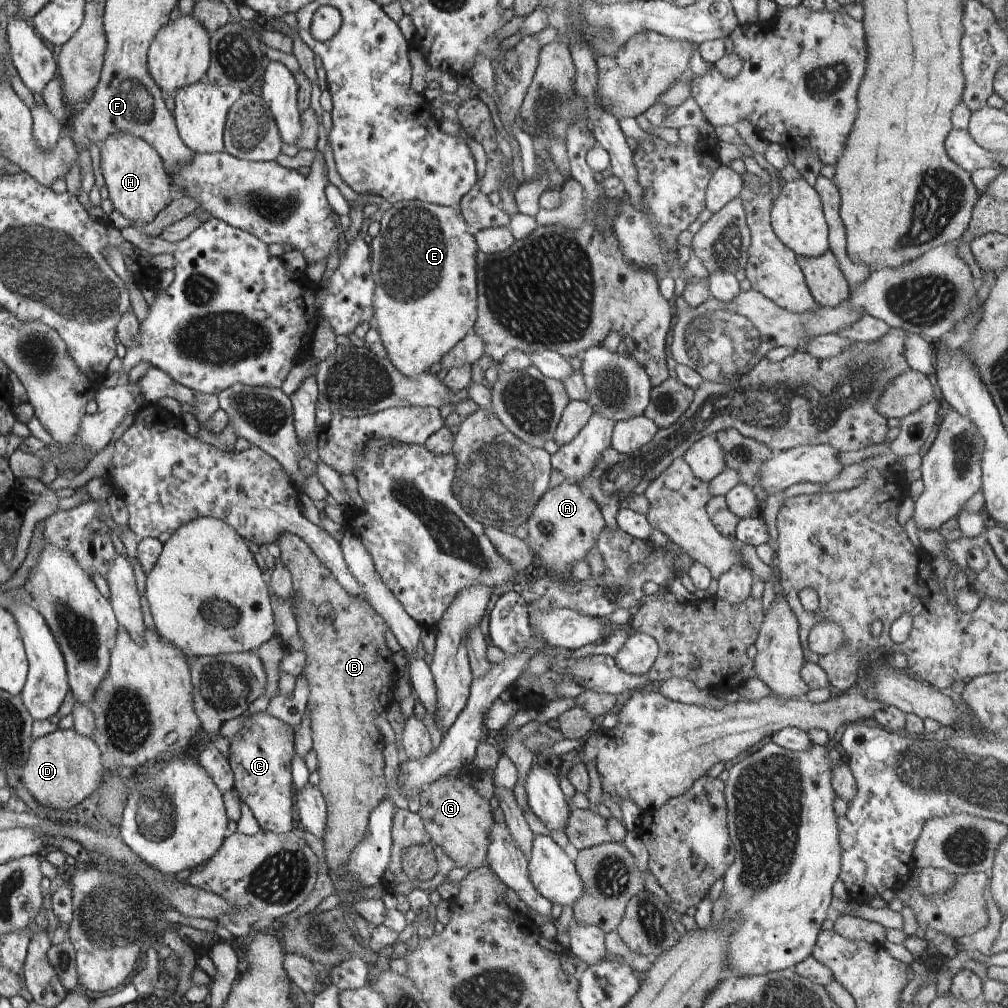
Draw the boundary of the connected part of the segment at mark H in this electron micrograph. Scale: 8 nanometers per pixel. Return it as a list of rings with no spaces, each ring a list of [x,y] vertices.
[[[118,131],[106,137],[101,150],[101,169],[109,199],[115,210],[133,222],[134,228],[141,229],[152,222],[172,202],[170,180],[164,172],[162,159],[151,144],[130,133]]]

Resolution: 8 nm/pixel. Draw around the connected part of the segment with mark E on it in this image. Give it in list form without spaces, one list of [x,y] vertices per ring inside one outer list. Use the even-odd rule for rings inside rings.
[[[400,201],[395,204],[386,205],[385,213],[381,219],[381,231],[376,237],[369,239],[371,248],[370,262],[371,271],[374,275],[375,289],[373,292],[373,318],[371,323],[380,335],[382,344],[387,352],[390,362],[408,378],[416,378],[419,374],[429,370],[432,364],[441,362],[441,358],[456,346],[470,331],[473,330],[477,319],[477,252],[479,251],[475,235],[470,231],[465,218],[459,208],[447,207],[422,201]]]

